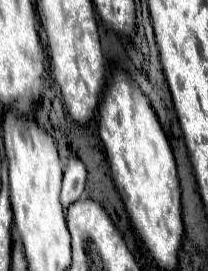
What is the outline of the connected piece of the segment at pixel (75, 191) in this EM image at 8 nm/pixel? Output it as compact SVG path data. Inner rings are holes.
M70 158L68 166L64 170L64 184L62 184L62 206L68 208L76 200L82 198L86 190L86 166L78 158Z

